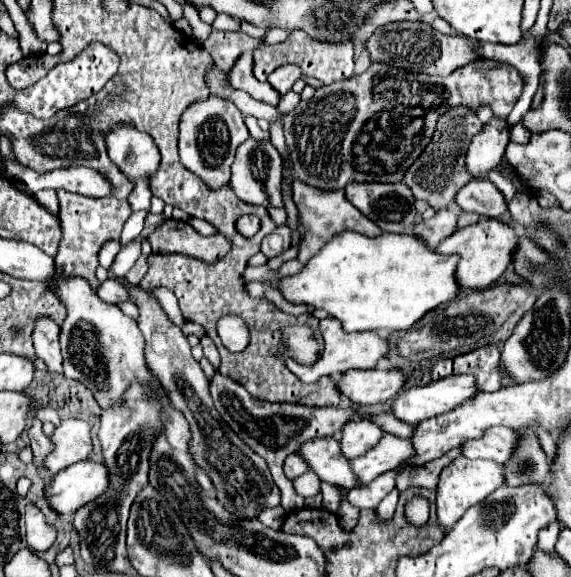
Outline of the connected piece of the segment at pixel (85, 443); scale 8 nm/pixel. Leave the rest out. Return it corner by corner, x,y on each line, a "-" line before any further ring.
63,420
51,440
55,442
55,450
45,458
45,466
51,474
57,474
75,462
87,460
93,450
91,426
85,420

